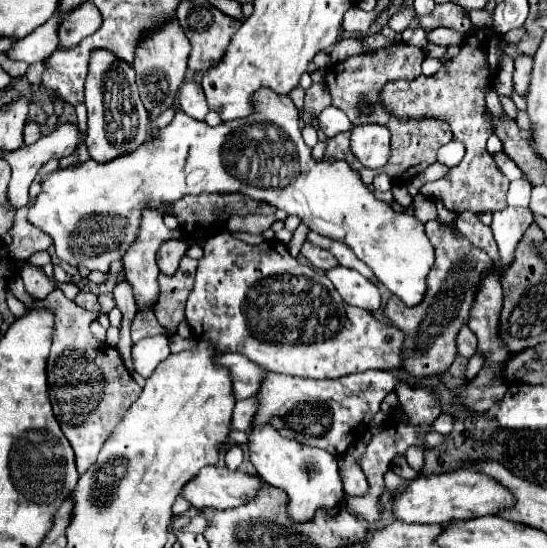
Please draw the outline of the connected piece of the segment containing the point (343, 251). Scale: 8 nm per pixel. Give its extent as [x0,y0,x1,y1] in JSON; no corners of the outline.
[306,232,374,280]

